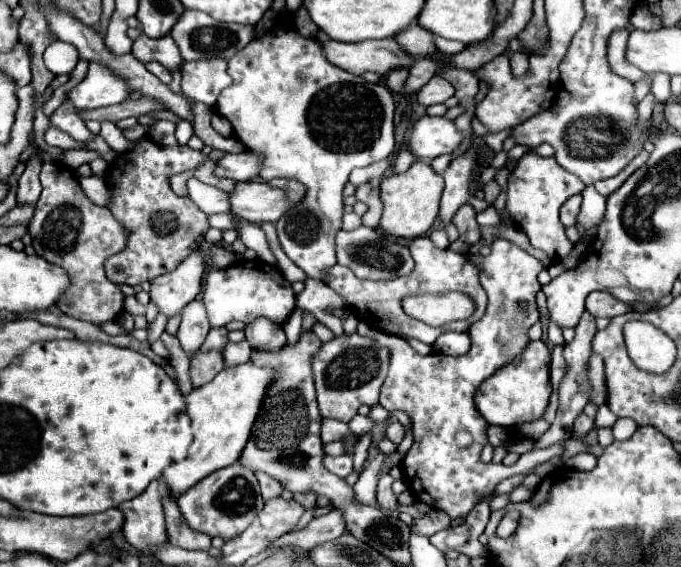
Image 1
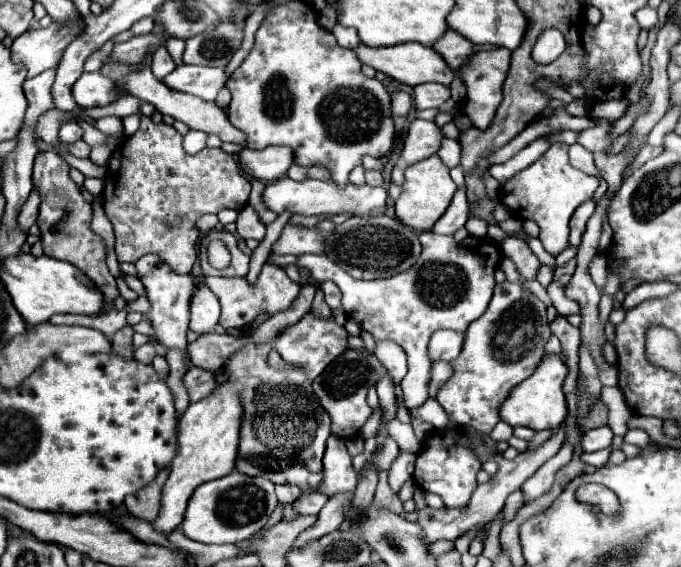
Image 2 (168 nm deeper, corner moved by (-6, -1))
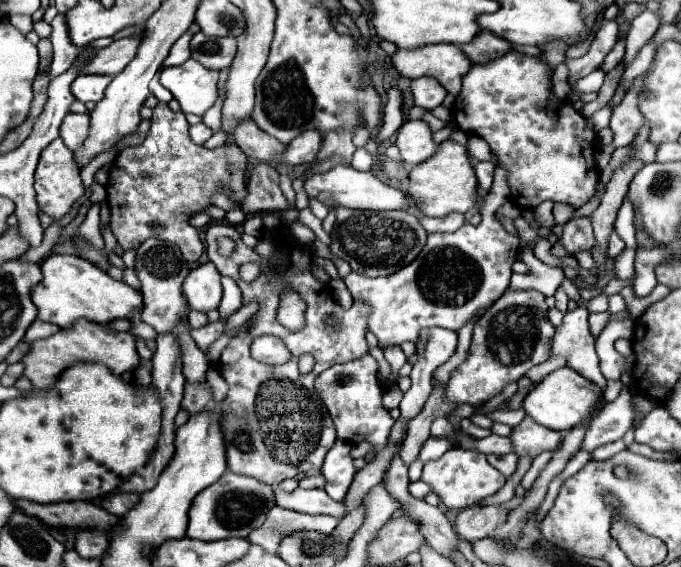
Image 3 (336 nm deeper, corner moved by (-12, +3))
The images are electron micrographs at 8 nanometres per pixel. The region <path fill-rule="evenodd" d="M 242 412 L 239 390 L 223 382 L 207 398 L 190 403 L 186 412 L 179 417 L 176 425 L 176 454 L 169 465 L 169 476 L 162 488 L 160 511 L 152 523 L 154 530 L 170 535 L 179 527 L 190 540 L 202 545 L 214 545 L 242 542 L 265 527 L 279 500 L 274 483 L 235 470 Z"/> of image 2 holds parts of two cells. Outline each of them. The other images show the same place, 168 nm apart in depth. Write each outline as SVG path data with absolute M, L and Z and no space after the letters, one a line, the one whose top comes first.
M223 382L207 398L190 403L176 425L177 449L160 499L160 511L152 526L160 534L170 535L183 522L190 497L196 488L235 470L236 453L242 422L239 390Z
M234 470L196 488L189 499L179 528L187 538L202 545L235 544L251 538L254 533L262 530L277 504L279 500L274 483Z

